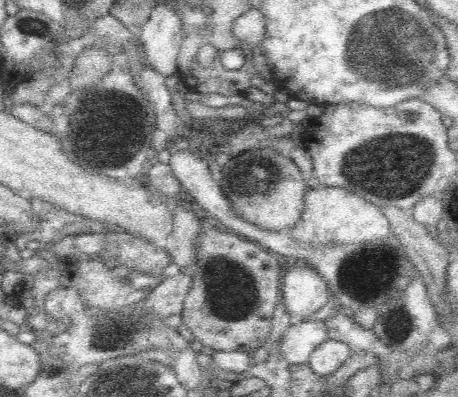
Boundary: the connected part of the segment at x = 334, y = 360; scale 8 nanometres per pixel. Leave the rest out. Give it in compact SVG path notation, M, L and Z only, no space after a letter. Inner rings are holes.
M326 339L322 345L318 345L312 353L310 353L310 369L316 377L330 377L332 373L336 373L346 359L350 357L350 345L342 343L342 341L332 341Z

